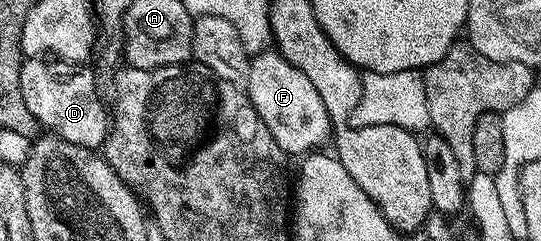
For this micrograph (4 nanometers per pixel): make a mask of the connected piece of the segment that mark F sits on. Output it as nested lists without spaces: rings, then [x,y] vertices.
[[[279,51],[257,53],[249,60],[246,92],[249,99],[252,100],[252,106],[258,111],[262,123],[266,123],[270,135],[274,135],[278,147],[282,147],[285,153],[289,155],[295,155],[295,153],[304,155],[319,146],[316,144],[319,143],[320,136],[324,133],[324,128],[328,129],[330,125],[326,108],[314,84],[310,83],[306,75],[298,67],[292,66]]]

